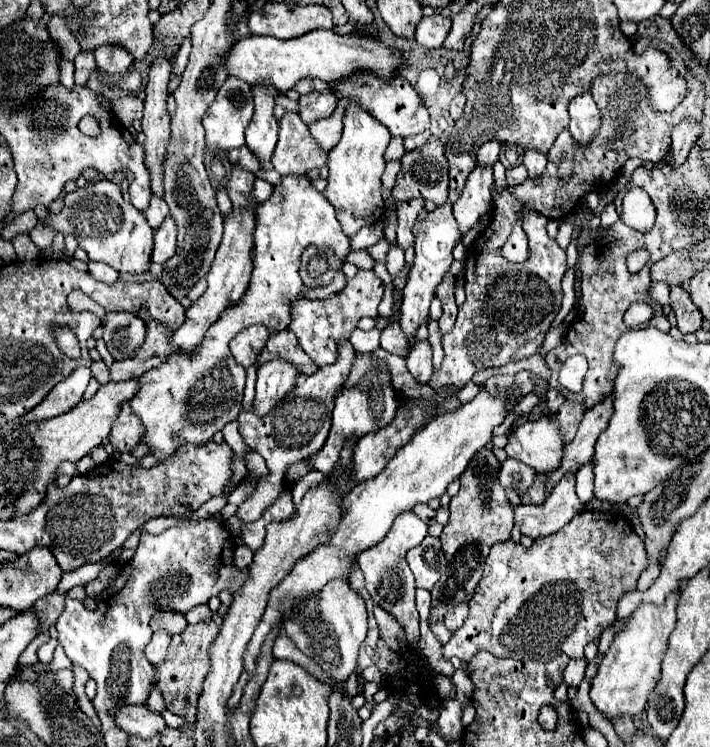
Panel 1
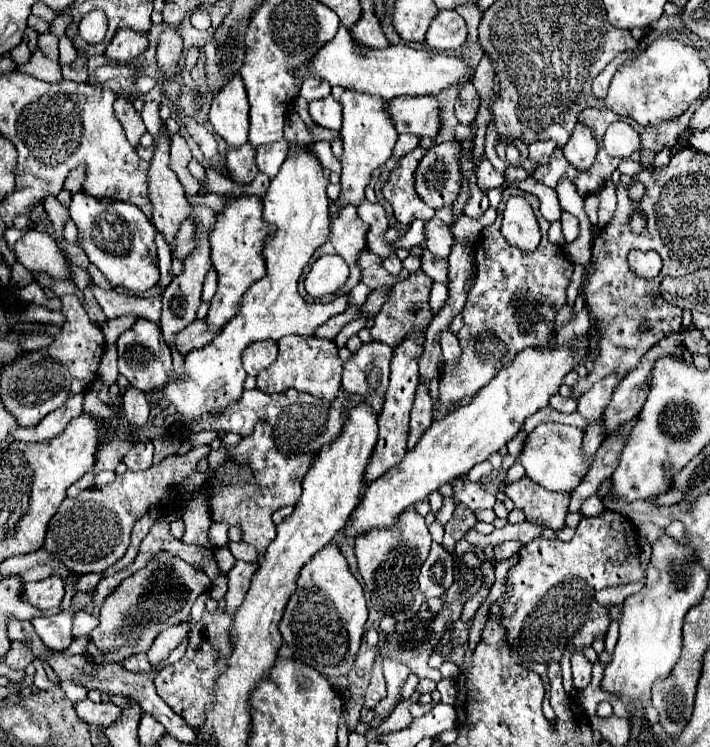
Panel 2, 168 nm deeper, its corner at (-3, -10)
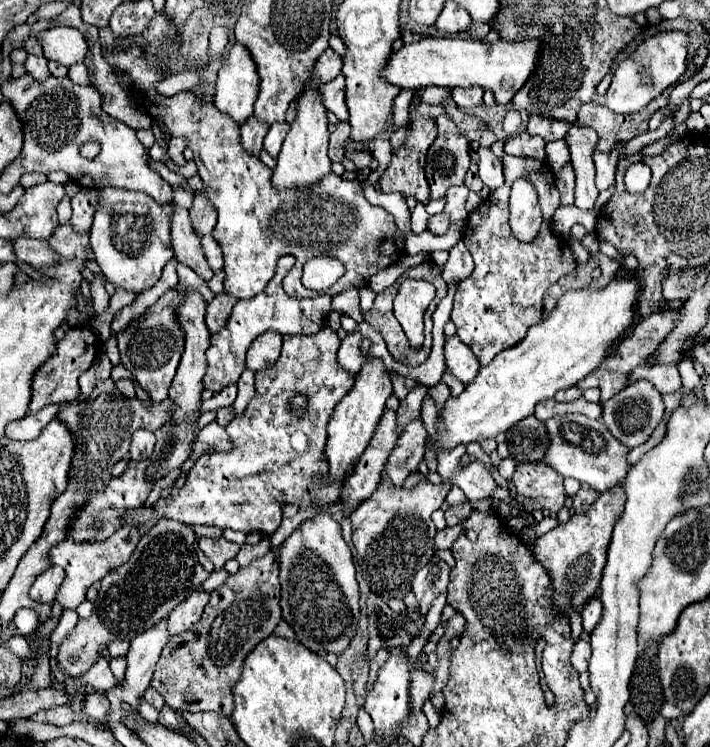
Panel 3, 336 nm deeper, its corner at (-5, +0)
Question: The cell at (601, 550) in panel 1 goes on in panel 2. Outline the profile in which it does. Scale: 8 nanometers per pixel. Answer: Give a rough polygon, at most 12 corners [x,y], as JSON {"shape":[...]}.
{"shape":[[583,516],[509,568],[501,624],[541,676],[609,628],[595,592],[643,578],[635,526]]}

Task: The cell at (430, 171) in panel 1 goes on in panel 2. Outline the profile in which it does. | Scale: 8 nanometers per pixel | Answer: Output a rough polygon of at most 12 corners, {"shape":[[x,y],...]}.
{"shape":[[461,142],[421,158],[415,190],[425,204],[451,206],[461,190]]}

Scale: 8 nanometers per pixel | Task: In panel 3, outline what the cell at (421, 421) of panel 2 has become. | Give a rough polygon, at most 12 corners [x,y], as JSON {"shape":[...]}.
{"shape":[[417,416],[401,432],[387,476],[397,488],[423,460],[427,430]]}

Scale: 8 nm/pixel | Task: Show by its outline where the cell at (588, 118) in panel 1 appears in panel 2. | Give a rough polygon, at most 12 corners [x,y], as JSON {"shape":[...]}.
{"shape":[[577,124],[563,146],[565,160],[577,170],[595,162],[597,142]]}

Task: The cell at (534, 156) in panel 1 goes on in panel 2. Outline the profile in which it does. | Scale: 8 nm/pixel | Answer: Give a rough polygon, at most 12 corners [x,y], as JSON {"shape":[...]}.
{"shape":[[551,140],[529,144],[529,158],[547,164],[557,144]]}

